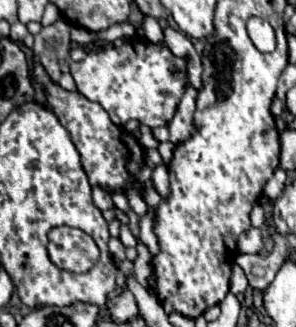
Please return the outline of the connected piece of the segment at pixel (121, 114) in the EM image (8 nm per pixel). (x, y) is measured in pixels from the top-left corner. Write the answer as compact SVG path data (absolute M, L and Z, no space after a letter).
M132 38L120 48L110 46L100 52L88 52L84 60L70 64L70 74L76 82L76 90L88 100L98 102L114 124L124 126L134 118L156 128L168 126L176 114L176 106L190 84L186 64L188 60L176 58L164 42L152 44L146 38Z

